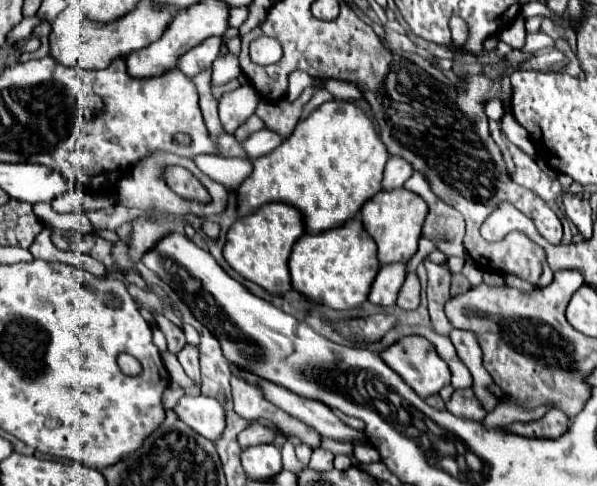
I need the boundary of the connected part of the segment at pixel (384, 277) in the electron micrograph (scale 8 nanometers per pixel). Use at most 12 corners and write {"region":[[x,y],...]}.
{"region":[[404,263],[382,265],[368,301],[392,307],[406,277]]}

